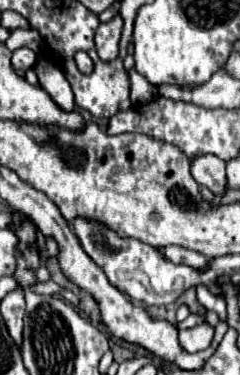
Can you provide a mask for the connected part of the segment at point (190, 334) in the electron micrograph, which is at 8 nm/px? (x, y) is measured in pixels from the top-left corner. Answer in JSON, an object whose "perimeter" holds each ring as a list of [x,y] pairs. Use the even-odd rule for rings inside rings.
{"perimeter":[[[210,324],[180,330],[180,346],[186,352],[194,354],[194,352],[200,352],[200,350],[206,350],[212,342],[212,336],[214,336],[214,328]]]}

